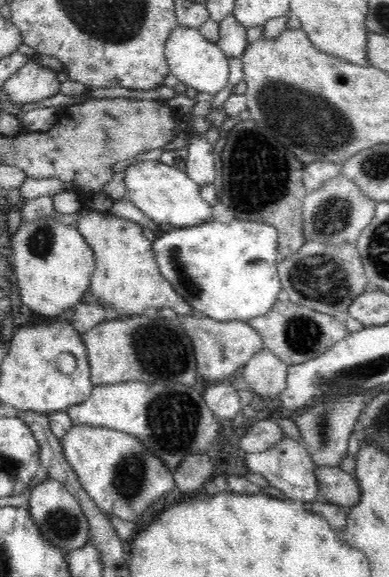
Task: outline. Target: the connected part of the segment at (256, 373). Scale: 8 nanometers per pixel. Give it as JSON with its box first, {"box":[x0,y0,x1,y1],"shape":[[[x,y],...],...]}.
{"box":[243,348,290,403],"shape":[[[267,348],[255,354],[243,367],[243,378],[253,388],[253,393],[261,395],[263,399],[275,403],[278,393],[286,388],[288,367],[290,365],[281,361],[279,357]]]}

